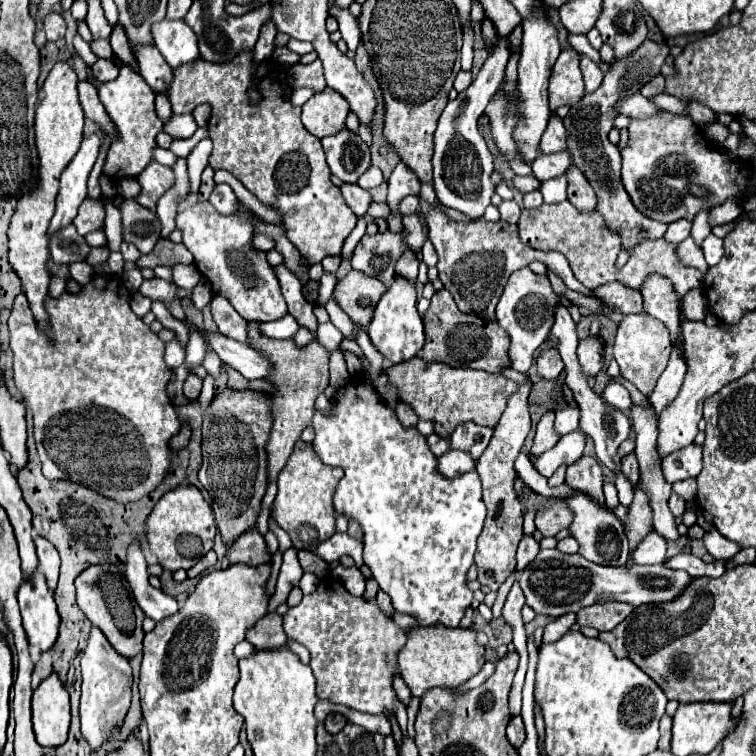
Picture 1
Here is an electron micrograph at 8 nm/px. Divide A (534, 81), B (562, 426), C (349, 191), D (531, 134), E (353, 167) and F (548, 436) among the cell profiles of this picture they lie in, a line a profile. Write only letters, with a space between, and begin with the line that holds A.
A D
B
C
E
F

